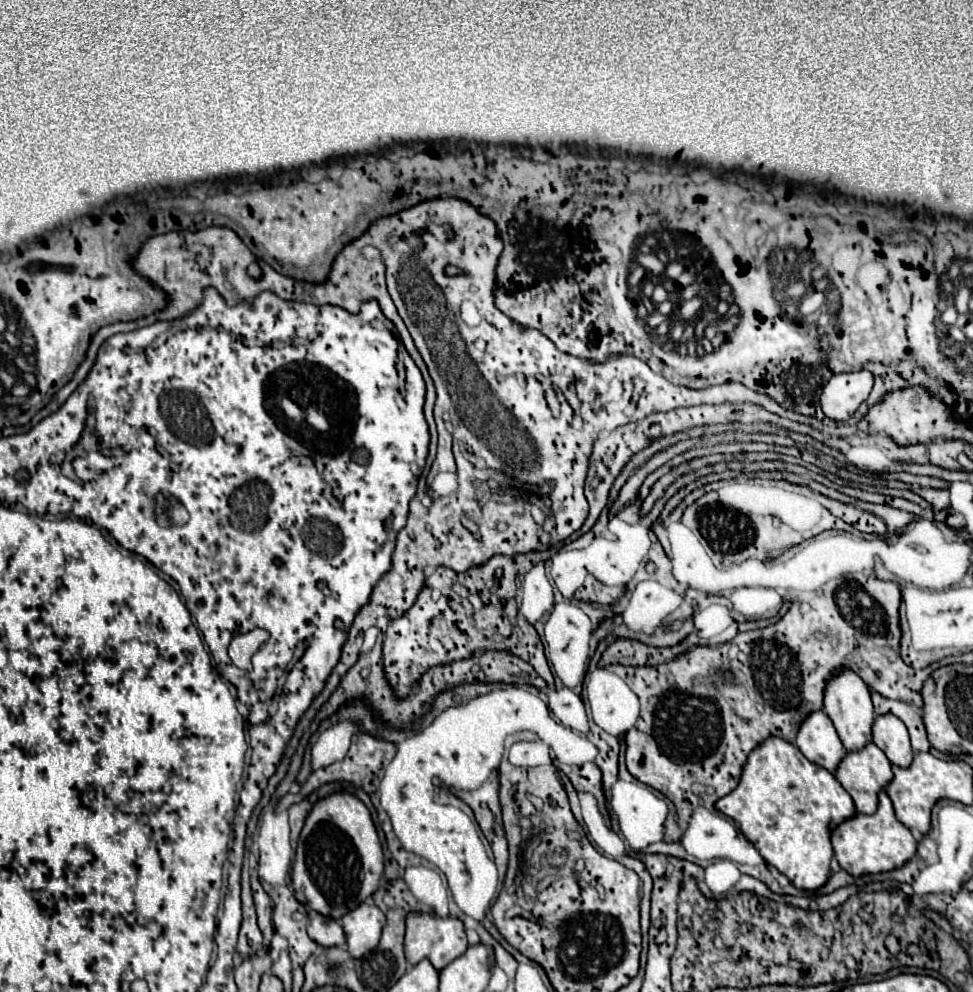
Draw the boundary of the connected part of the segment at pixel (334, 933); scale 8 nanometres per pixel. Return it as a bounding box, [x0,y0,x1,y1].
[308,913,346,947]

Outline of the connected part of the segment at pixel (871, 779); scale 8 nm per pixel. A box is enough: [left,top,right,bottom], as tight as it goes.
[836,745,892,815]

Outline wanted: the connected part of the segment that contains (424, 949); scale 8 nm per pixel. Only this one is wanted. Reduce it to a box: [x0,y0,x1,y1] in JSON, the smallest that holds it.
[404,915,468,971]

